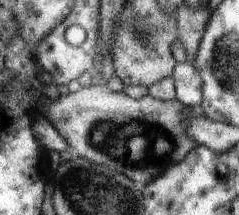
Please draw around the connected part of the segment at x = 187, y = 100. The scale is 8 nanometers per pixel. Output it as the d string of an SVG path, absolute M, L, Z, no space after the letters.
M191 62L176 63L172 77L175 80L177 100L185 106L198 109L202 99L203 82L196 68Z

